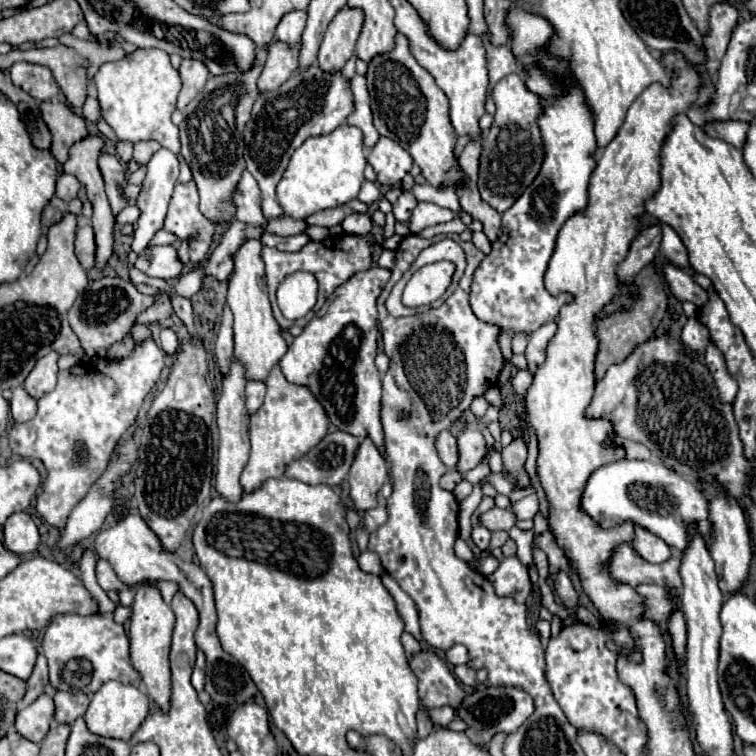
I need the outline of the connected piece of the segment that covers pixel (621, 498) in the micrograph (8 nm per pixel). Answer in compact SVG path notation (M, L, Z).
M619 460L605 464L593 472L585 486L581 500L583 510L603 528L611 528L631 520L635 526L643 526L649 532L665 540L673 550L683 552L689 546L689 526L697 524L705 544L711 542L713 524L709 520L709 500L697 488L697 484L685 480L677 472L665 468L653 460Z

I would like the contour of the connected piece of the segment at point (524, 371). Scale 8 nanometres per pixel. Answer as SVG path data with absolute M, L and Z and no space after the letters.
M521 368L521 370L517 370L515 376L513 376L513 380L511 380L515 392L517 392L519 398L521 398L521 406L523 406L523 408L525 408L525 392L527 392L531 380L533 380L533 374L529 372L529 368Z

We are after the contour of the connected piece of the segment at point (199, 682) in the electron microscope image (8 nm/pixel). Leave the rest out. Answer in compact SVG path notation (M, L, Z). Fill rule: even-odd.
M201 650L197 652L197 664L195 664L191 682L193 682L193 688L195 688L197 692L203 690L203 684L205 684L205 656L203 656Z

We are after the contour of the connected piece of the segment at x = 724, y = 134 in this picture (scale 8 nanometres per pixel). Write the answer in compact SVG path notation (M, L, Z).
M735 120L713 122L713 124L707 124L707 126L705 126L705 132L707 132L711 138L725 140L727 144L731 144L731 146L737 148L737 150L741 150L741 148L745 146L747 130L749 130L749 124L745 124L745 122L735 122Z

